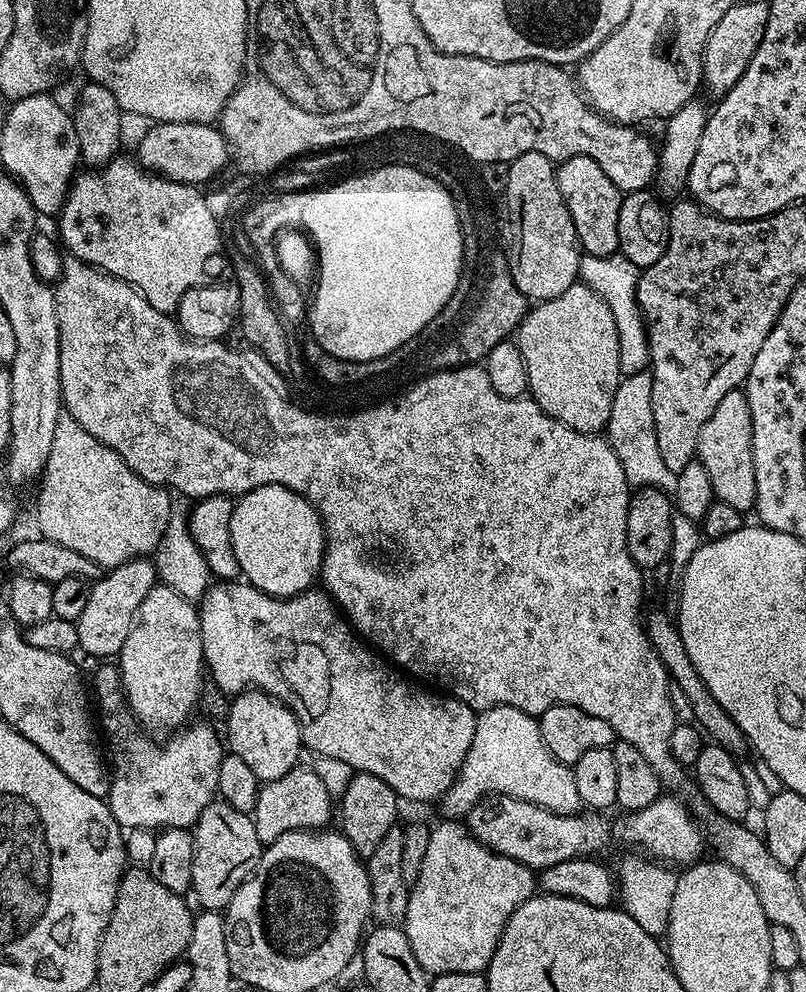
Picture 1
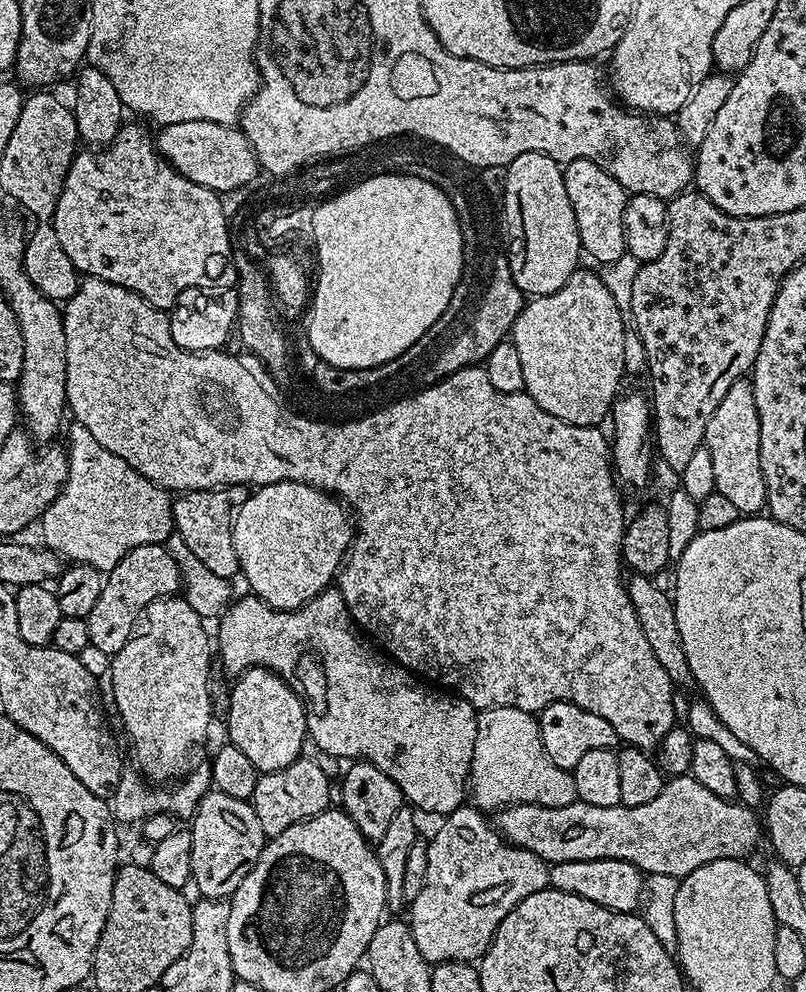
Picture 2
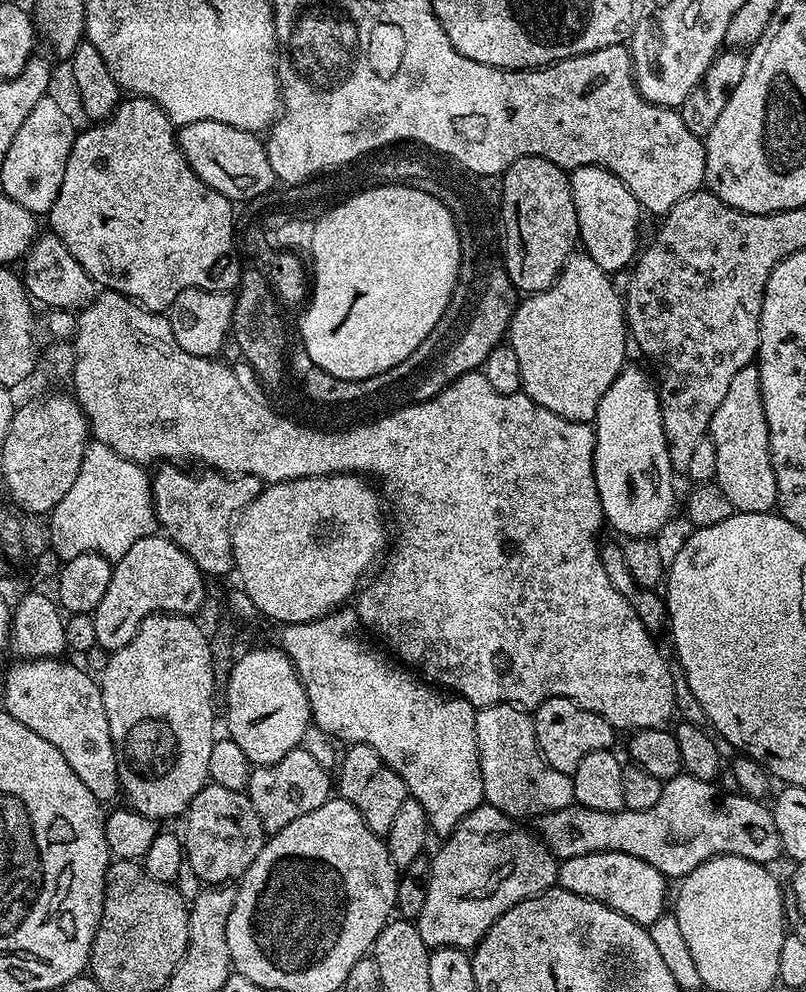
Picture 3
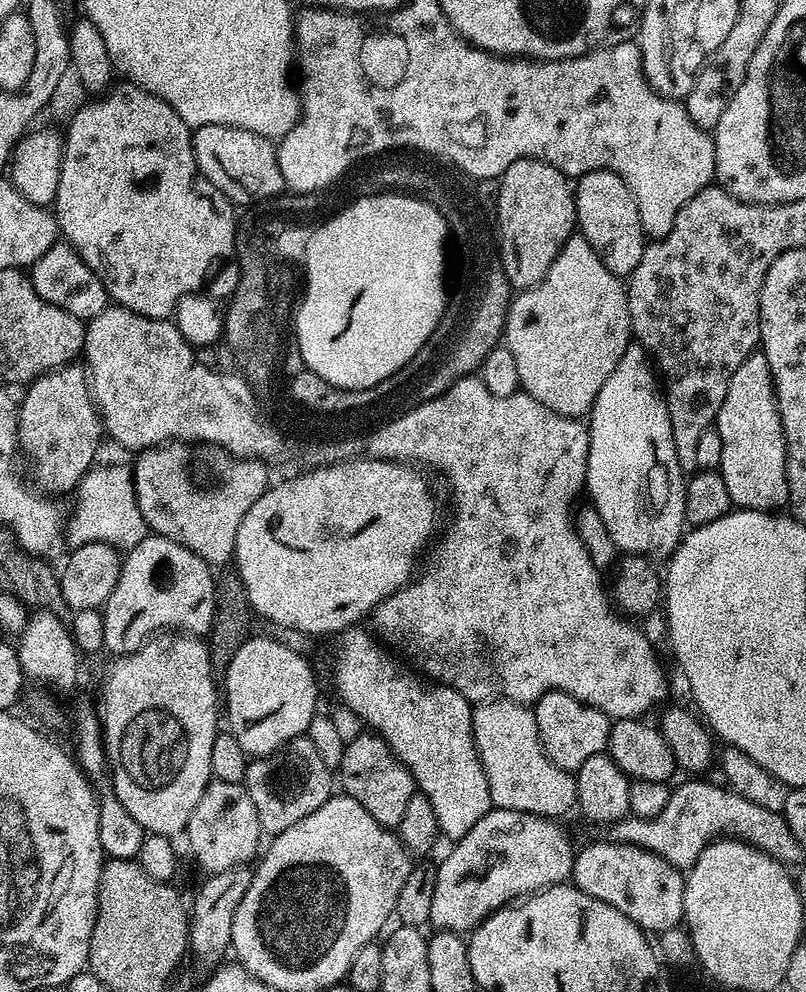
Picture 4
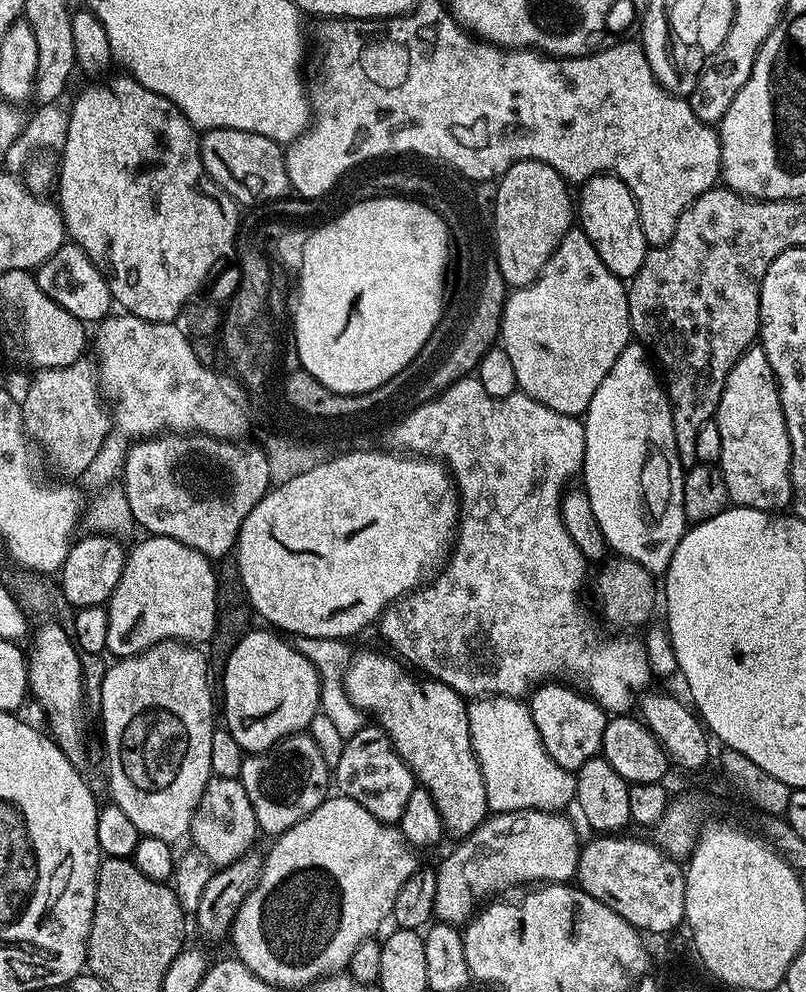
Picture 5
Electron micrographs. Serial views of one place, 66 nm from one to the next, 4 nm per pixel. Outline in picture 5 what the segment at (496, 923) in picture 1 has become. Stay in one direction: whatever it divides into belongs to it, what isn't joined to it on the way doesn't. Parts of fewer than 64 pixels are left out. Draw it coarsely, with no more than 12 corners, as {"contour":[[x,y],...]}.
{"contour":[[560,812],[489,815],[435,869],[437,921],[487,892],[568,882],[582,839]]}

